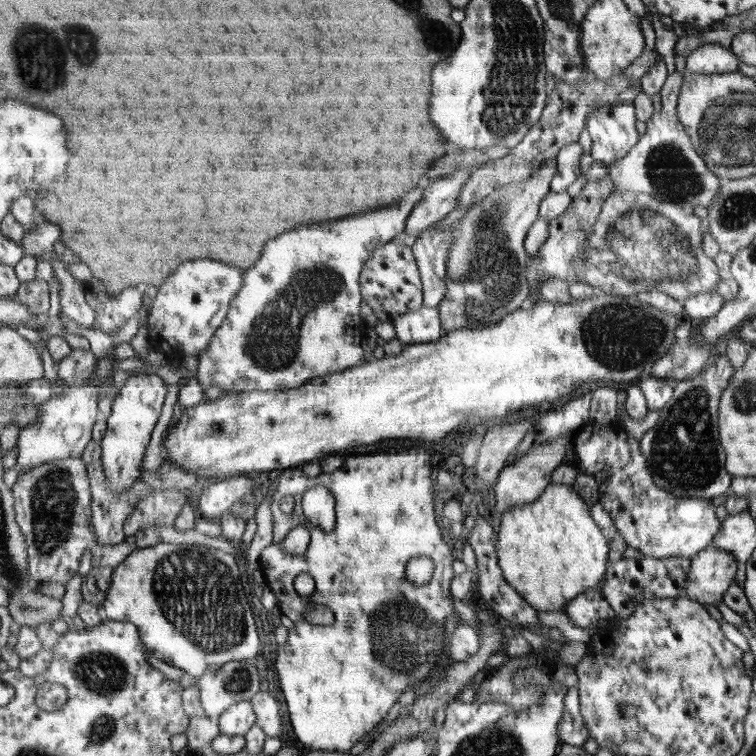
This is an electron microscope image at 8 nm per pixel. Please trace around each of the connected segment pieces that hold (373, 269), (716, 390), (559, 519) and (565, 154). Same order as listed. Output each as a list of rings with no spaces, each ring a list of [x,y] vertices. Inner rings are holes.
[[[396,240],[377,248],[361,271],[360,286],[364,301],[381,320],[393,322],[398,316],[424,305],[424,285],[414,250]]]
[[[722,345],[714,353],[714,359],[699,374],[673,384],[672,395],[659,410],[657,423],[653,428],[649,428],[639,441],[640,453],[645,457],[650,479],[657,488],[679,498],[693,497],[712,501],[729,490],[732,476],[724,469],[724,452],[718,436],[717,411],[721,393],[732,373],[732,364],[728,361]]]
[[[551,483],[535,502],[501,515],[499,564],[509,584],[541,612],[563,611],[579,595],[604,579],[612,550],[593,518],[590,504],[573,485]]]
[[[578,141],[560,150],[558,172],[552,181],[553,192],[566,192],[567,188],[581,176],[581,157],[584,155],[585,148]]]

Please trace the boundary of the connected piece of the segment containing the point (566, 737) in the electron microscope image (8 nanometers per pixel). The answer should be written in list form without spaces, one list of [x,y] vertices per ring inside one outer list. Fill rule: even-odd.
[[[569,688],[565,698],[564,719],[559,724],[559,734],[562,743],[573,746],[584,746],[590,739],[589,729],[586,727],[580,706],[580,692],[577,688]]]

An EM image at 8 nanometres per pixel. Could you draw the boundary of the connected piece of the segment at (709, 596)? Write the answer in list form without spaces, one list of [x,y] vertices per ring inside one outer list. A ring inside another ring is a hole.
[[[713,546],[704,548],[690,558],[683,596],[700,605],[705,603],[716,607],[740,570],[732,552]]]

